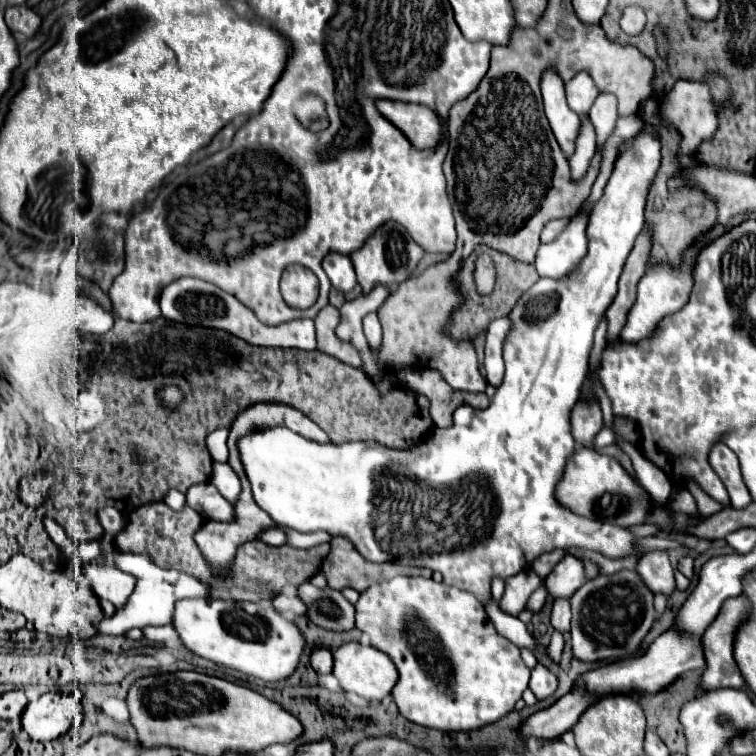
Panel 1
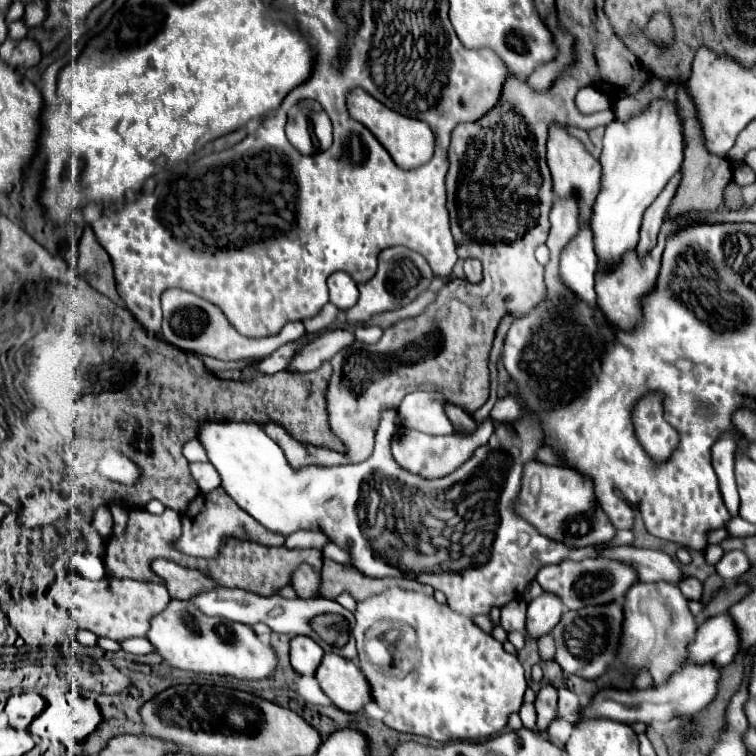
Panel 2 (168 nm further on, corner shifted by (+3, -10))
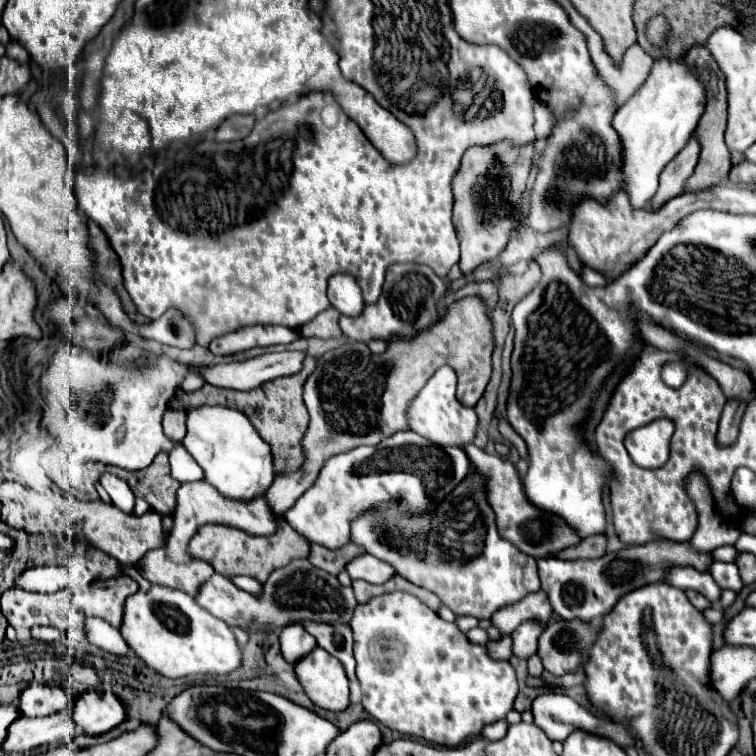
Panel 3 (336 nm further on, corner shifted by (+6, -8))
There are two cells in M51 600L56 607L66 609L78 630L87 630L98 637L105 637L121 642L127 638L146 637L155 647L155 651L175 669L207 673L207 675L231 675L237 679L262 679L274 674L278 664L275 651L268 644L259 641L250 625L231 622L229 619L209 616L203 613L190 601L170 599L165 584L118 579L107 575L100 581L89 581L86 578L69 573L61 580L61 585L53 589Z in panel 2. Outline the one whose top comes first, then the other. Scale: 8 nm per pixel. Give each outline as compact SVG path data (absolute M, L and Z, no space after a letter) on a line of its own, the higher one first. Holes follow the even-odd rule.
M69 573L62 578L61 585L53 589L51 600L56 607L66 609L72 615L78 630L121 642L122 639L146 637L151 617L167 607L170 595L161 583L118 579L110 575L100 581L89 581Z
M170 599L163 611L151 617L149 626L146 639L163 661L175 669L207 675L231 675L239 680L263 680L274 674L278 664L273 648L261 643L250 625L206 615L190 601Z

